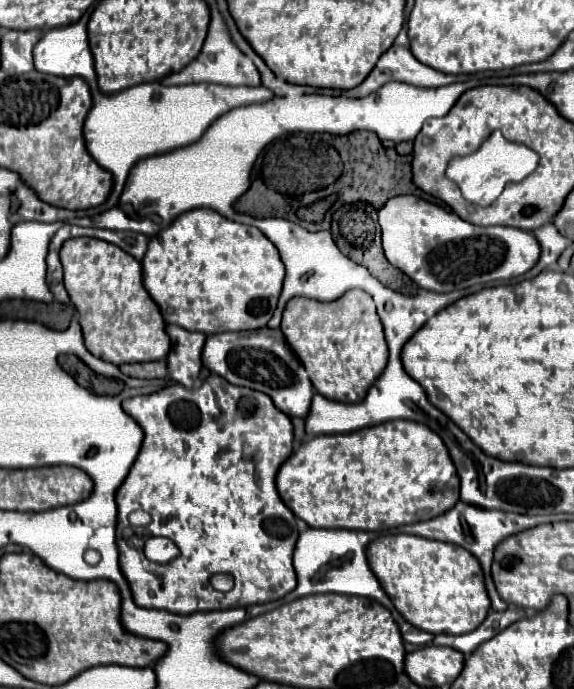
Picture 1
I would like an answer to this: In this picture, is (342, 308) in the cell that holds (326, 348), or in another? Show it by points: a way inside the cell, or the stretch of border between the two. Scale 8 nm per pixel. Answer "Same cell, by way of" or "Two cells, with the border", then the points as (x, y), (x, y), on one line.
Same cell, by way of (324, 341)

